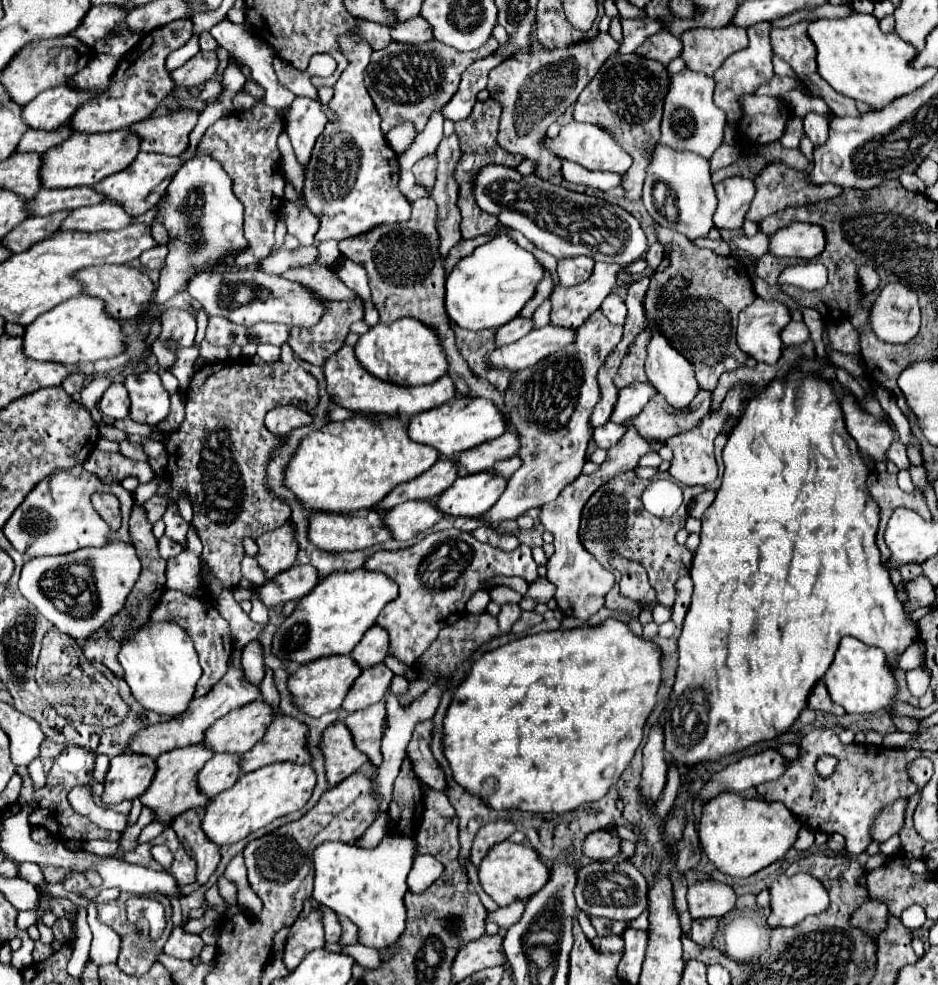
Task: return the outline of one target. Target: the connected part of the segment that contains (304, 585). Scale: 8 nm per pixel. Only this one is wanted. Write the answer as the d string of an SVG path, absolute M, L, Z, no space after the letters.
M295 564L289 570L281 572L279 576L271 578L271 582L265 582L263 586L259 586L257 592L259 592L259 600L267 608L275 608L275 606L283 606L289 600L303 598L315 588L317 582L319 578L313 566Z

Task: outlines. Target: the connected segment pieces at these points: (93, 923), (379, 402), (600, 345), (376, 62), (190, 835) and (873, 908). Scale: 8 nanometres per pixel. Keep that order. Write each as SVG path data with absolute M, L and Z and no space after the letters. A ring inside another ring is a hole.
M89 902L87 906L87 920L93 932L93 942L91 942L91 962L95 966L105 966L111 962L117 962L119 956L119 936L105 924L99 924L97 920L97 904Z
M343 346L339 352L335 352L323 366L325 382L327 382L327 394L337 406L343 406L347 410L363 410L363 412L375 412L375 414L399 414L403 418L411 418L423 410L431 410L435 406L441 406L457 396L455 384L449 374L441 376L437 382L425 384L425 386L395 386L393 382L383 382L379 378L373 378L355 358L353 346Z
M597 310L577 330L575 342L571 346L567 346L561 354L557 354L553 358L545 358L543 362L539 362L531 368L513 372L511 384L505 392L505 406L507 406L507 416L517 426L517 430L523 434L523 450L519 452L523 466L509 478L507 490L495 502L495 506L491 506L491 510L487 510L487 514L481 516L483 522L501 524L503 520L515 520L517 516L525 514L531 508L539 508L547 502L553 502L559 496L559 492L581 474L581 468L587 460L585 450L593 436L593 426L591 426L589 416L601 396L597 372L603 366L605 358L611 354L611 350L619 344L621 336L623 336L623 326L609 324L609 320L601 314L601 310Z
M435 38L423 44L401 44L391 42L383 50L375 50L369 66L365 68L365 84L373 98L373 104L381 116L381 130L389 132L391 126L411 120L421 132L429 122L429 116L441 110L451 96L457 92L461 84L461 74L479 58L491 56L497 50L497 40L491 38L485 46L475 52L459 52ZM435 98L443 98L443 102L435 102Z
M203 806L191 808L179 814L179 818L175 818L171 824L179 840L183 842L183 846L197 860L197 882L199 884L205 884L221 862L221 848L213 844L201 830L203 814L205 814Z
M867 900L867 904L863 904L857 914L853 914L851 922L859 928L869 930L873 936L877 936L883 930L883 926L887 924L887 916L889 916L889 910L885 904Z

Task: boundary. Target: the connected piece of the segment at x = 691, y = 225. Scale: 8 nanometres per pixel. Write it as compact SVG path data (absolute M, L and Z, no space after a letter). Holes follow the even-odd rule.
M655 146L651 164L647 166L647 178L643 186L643 204L649 212L649 216L661 224L667 226L675 232L685 234L691 242L697 238L705 238L709 230L713 228L713 212L717 208L717 198L715 190L711 184L711 174L709 174L709 162L705 158L699 158L697 154L679 154L667 146ZM657 182L667 184L667 202L675 206L675 214L667 216L663 214L653 200L653 186Z

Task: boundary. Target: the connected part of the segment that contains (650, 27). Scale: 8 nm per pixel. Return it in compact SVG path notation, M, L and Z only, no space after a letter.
M643 18L643 20L621 20L623 24L623 42L619 52L629 54L635 52L649 36L665 30L659 18Z

